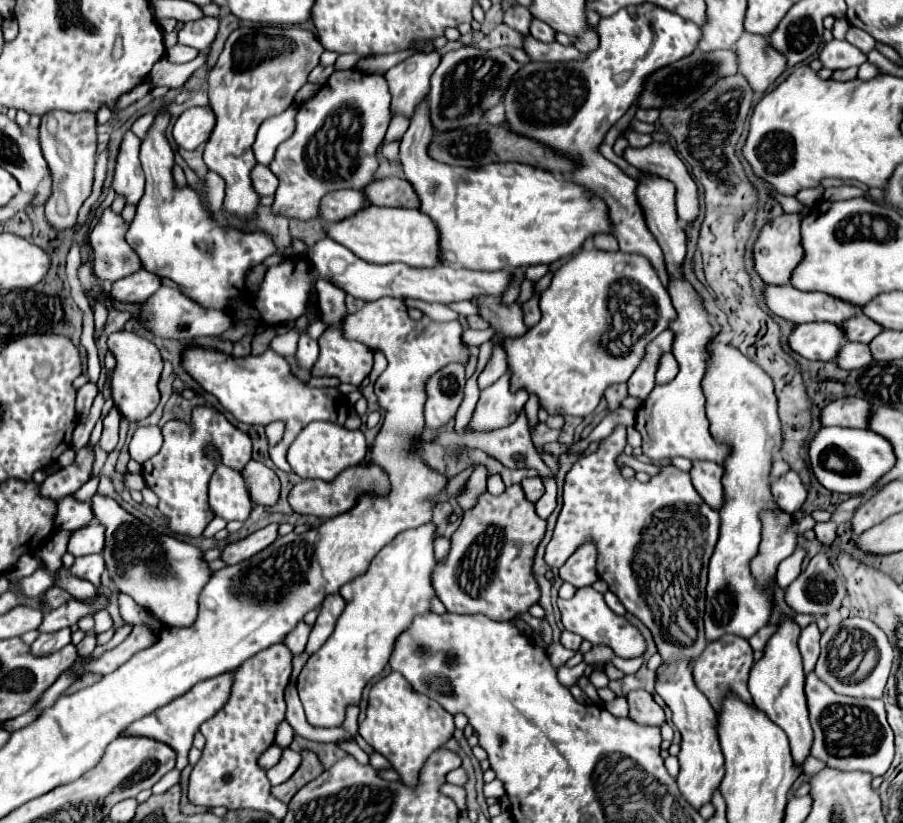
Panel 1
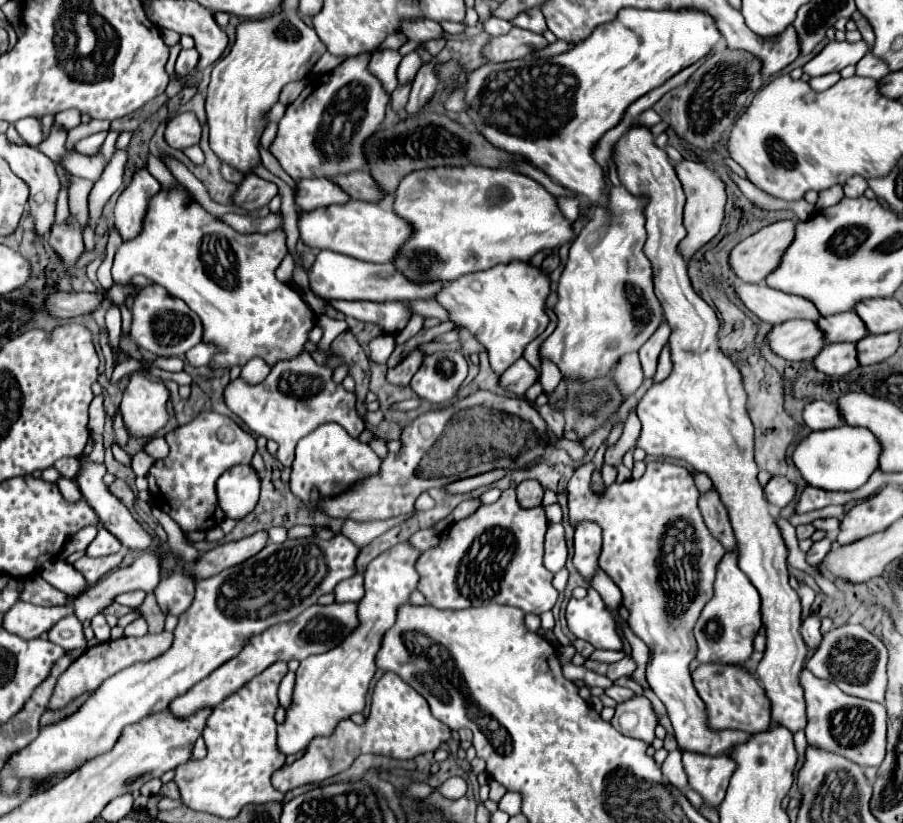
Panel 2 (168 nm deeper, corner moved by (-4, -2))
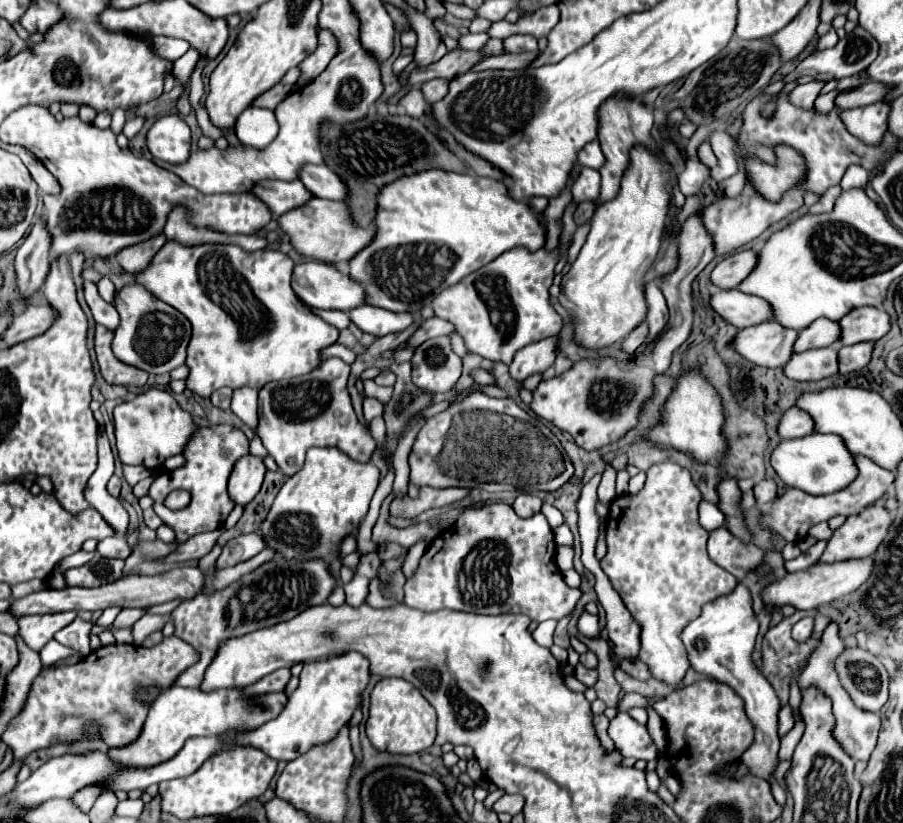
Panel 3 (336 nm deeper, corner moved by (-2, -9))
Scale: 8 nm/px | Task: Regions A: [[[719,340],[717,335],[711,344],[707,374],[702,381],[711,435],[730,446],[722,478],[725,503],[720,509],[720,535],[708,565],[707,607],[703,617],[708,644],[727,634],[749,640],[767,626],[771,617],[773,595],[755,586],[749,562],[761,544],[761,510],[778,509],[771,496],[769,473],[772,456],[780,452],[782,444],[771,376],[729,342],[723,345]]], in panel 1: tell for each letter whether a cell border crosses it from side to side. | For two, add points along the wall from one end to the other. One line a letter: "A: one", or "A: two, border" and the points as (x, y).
A: one

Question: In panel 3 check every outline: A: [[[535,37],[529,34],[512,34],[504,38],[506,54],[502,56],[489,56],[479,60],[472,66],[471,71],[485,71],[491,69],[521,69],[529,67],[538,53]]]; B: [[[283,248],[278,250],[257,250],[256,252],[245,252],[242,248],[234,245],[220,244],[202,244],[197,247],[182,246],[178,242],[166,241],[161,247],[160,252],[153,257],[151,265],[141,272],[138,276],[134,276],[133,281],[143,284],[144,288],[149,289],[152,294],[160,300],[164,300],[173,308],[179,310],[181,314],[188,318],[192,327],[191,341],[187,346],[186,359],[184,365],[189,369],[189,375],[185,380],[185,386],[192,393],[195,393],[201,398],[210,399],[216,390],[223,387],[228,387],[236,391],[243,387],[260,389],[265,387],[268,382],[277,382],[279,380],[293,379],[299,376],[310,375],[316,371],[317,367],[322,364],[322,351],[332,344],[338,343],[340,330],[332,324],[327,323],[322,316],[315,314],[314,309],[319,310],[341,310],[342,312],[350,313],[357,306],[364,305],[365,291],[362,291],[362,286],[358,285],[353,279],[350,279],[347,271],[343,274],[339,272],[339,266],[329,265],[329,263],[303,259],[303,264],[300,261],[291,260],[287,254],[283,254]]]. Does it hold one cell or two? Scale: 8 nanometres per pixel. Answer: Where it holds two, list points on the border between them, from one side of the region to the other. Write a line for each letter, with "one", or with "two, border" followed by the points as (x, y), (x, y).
A: two, border (506, 53), (533, 51), (536, 53)
B: two, border (296, 262), (293, 266), (290, 286), (294, 293), (313, 309)

